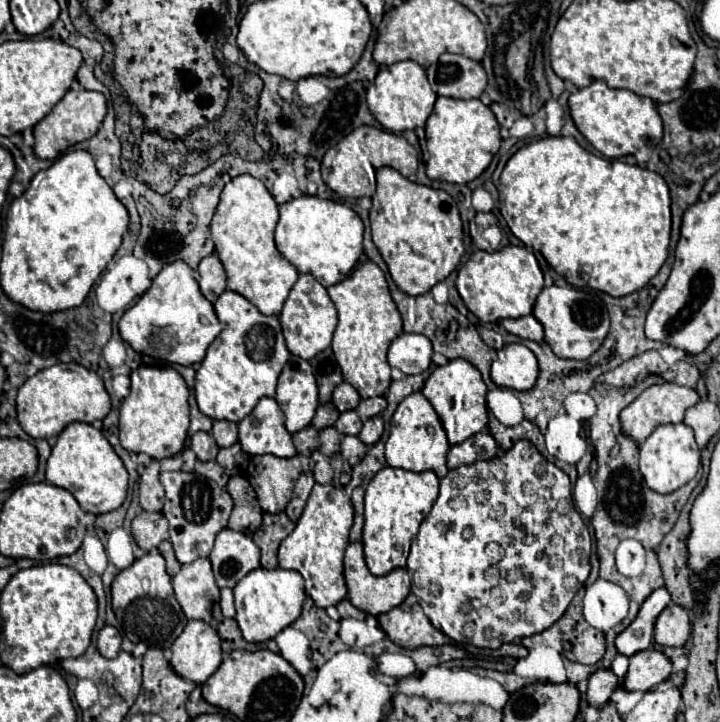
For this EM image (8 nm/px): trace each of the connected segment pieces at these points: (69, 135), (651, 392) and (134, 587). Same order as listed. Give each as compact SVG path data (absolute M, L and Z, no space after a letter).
M70 90L54 108L52 112L34 126L34 154L42 160L54 160L60 156L60 152L64 152L66 148L84 142L88 138L92 138L98 128L102 126L102 120L106 118L106 96L102 92L90 92L90 90Z
M664 382L664 384L654 384L646 388L632 404L622 408L620 412L620 426L626 436L630 436L636 444L642 444L658 426L662 424L678 424L684 418L686 408L694 406L698 402L698 394L692 388L678 386L674 382Z
M152 550L138 558L130 568L122 570L112 582L112 610L122 628L122 634L132 642L142 642L148 648L168 650L186 626L186 616L174 598L170 576L164 558Z

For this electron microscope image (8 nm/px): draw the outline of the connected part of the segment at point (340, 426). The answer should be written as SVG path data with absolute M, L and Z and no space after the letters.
M354 410L342 412L340 418L338 418L338 422L336 422L336 430L340 434L354 434L356 436L362 430L362 420L358 418L358 414Z

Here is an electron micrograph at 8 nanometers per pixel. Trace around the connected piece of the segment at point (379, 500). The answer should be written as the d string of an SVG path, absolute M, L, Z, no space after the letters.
M384 466L366 488L366 522L364 522L364 556L374 576L384 576L394 568L404 568L410 542L418 534L420 522L428 516L438 498L438 476L430 470L408 472L402 468Z

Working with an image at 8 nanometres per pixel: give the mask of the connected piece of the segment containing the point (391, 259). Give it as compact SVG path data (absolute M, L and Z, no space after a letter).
M390 166L376 170L376 182L378 188L372 196L370 210L372 240L388 264L396 286L410 296L426 294L436 282L444 280L464 256L458 206L448 192L410 182Z

